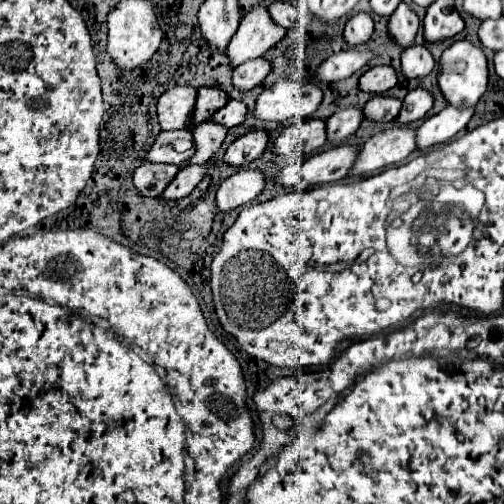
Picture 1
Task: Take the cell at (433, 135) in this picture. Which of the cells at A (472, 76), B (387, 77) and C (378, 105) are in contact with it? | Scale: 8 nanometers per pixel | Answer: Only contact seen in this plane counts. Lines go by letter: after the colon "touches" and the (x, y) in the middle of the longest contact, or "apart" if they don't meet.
A: touches (459, 108)
B: apart
C: apart

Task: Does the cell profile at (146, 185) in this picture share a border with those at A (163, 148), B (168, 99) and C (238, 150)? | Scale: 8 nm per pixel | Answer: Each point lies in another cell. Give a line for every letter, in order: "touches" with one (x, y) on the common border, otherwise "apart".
A: touches (162, 163)
B: apart
C: apart

